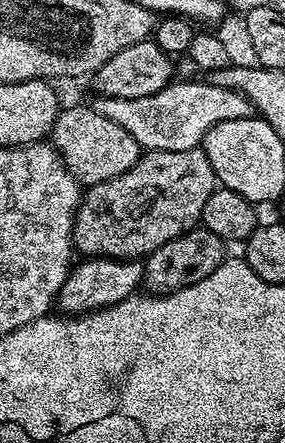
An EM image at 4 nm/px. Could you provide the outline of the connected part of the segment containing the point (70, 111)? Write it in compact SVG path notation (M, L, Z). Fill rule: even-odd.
M66 105L53 125L51 145L61 155L66 168L85 188L127 172L141 159L143 153L143 148L135 140L135 136L127 132L127 128L119 128L115 120L107 120L107 116L103 116L92 105Z

